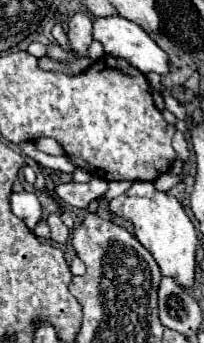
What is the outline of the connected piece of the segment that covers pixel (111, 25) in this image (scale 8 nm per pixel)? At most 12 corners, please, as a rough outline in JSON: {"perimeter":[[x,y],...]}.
{"perimeter":[[124,17],[94,19],[94,39],[142,73],[170,73],[168,55]]}

